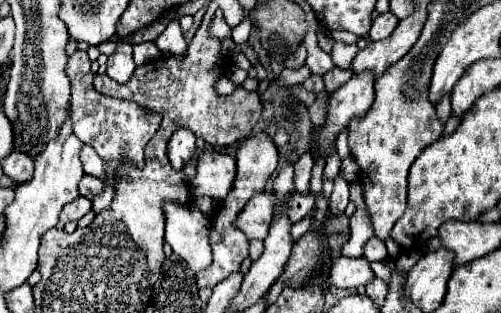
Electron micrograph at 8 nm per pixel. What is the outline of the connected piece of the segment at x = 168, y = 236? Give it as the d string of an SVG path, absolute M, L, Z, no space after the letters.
M165 203L165 241L187 265L199 273L211 267L213 255L209 245L209 219L197 205Z

